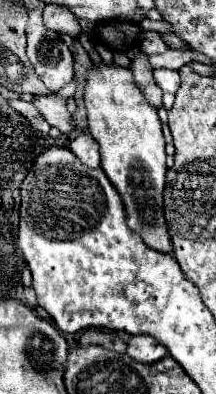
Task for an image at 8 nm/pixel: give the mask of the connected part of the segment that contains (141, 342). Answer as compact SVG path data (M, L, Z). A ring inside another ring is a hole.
M137 335L137 337L131 337L129 347L127 347L127 355L135 361L151 365L151 363L159 361L161 357L165 357L167 349L159 341L153 341L153 337Z

